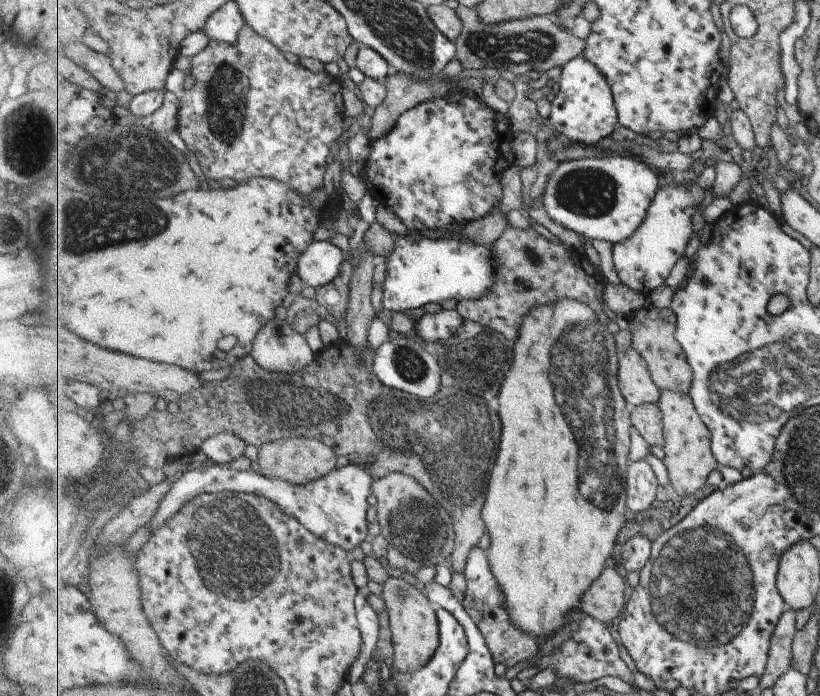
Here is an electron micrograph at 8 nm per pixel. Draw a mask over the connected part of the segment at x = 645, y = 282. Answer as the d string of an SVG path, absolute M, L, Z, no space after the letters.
M689 178L688 183L672 183L660 188L655 195L654 201L646 214L645 221L638 226L637 230L625 241L621 241L612 244L612 254L614 268L621 280L627 286L634 288L636 291L642 292L646 295L652 293L656 288L663 286L667 276L671 274L671 270L675 268L675 264L685 256L685 250L689 246L689 240L695 236L693 233L693 216L699 215L705 212L703 208L703 202L707 198L707 191L709 189L703 189L699 184L696 184L693 178Z

